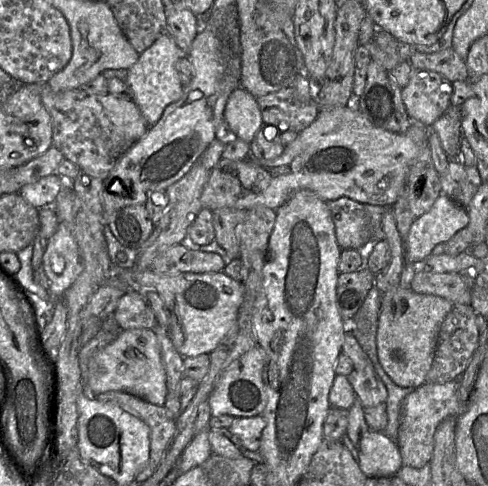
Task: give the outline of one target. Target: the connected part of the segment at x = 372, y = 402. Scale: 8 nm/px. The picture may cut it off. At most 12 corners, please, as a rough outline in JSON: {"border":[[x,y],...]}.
{"border":[[372,364],[347,377],[363,408],[386,402],[386,386]]}

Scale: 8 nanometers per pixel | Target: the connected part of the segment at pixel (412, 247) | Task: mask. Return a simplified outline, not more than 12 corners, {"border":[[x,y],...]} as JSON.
{"border":[[440,195],[413,222],[405,261],[419,264],[470,222],[467,208]]}

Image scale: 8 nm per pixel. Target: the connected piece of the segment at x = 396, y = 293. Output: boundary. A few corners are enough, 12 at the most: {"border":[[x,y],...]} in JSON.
{"border":[[400,286],[382,296],[376,334],[398,386],[425,383],[453,304]]}

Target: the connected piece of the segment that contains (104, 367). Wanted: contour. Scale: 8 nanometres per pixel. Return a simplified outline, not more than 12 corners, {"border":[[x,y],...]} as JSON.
{"border":[[153,329],[121,330],[90,360],[95,395],[165,405]]}

